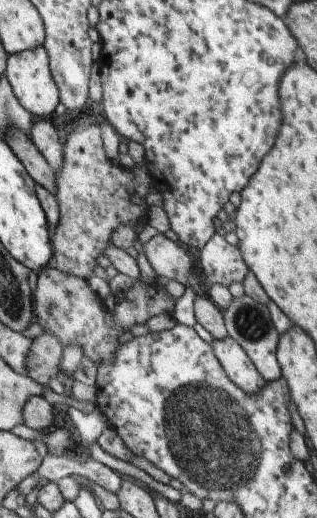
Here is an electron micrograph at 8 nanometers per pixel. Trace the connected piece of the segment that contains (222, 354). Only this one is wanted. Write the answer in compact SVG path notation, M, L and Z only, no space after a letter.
M228 336L224 339L213 339L211 347L220 367L234 385L246 391L248 395L262 393L268 383L262 379L248 355L234 339Z

